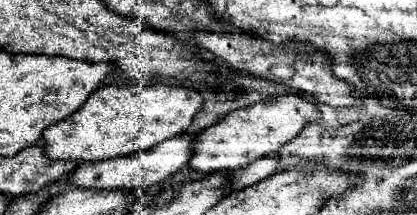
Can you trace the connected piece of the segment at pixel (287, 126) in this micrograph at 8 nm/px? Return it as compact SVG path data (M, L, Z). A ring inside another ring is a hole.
M282 94L270 100L254 102L248 108L226 114L222 122L202 130L196 138L196 150L188 166L202 174L244 168L258 158L278 152L284 144L296 138L308 122L316 122L316 118L320 118L320 110L316 108L316 104L304 100L298 94Z

